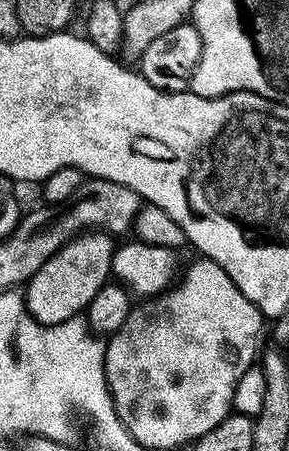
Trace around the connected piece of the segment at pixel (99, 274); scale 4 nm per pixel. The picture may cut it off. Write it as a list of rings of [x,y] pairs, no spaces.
[[[84,231],[63,244],[37,273],[27,280],[24,298],[30,315],[38,323],[50,326],[64,323],[86,310],[111,276],[116,250],[116,243],[113,241],[113,236],[107,232]]]

